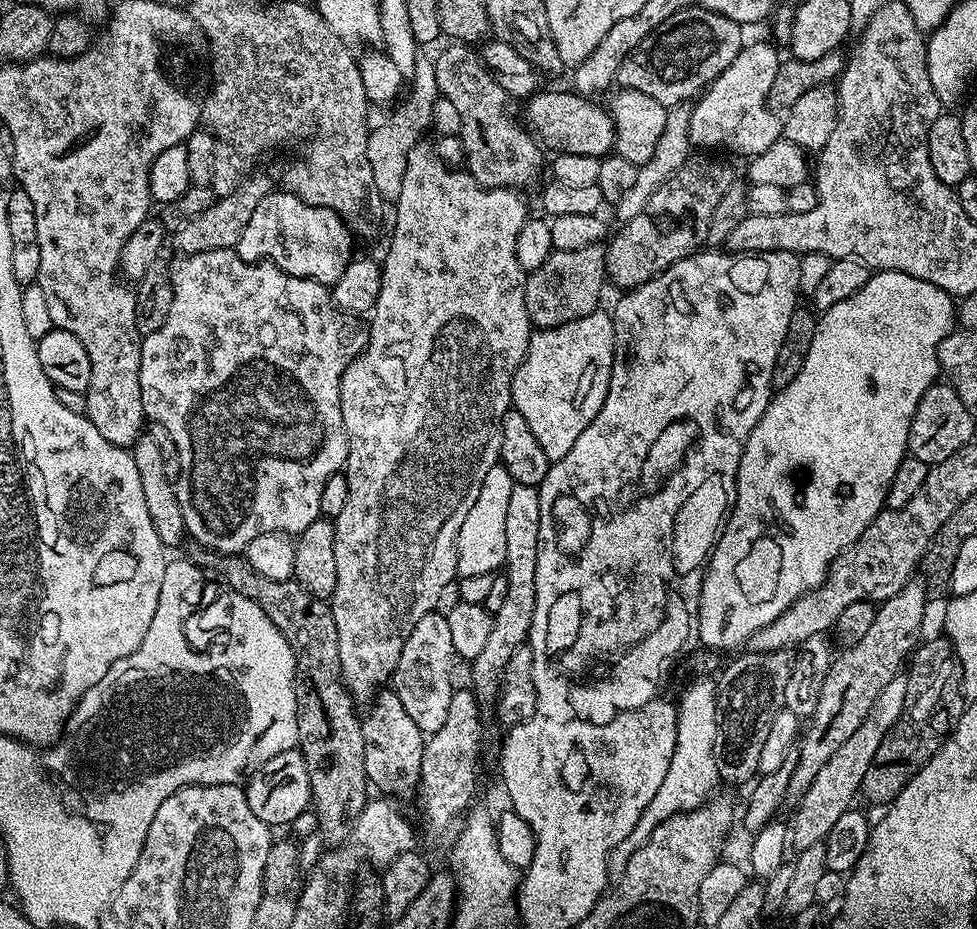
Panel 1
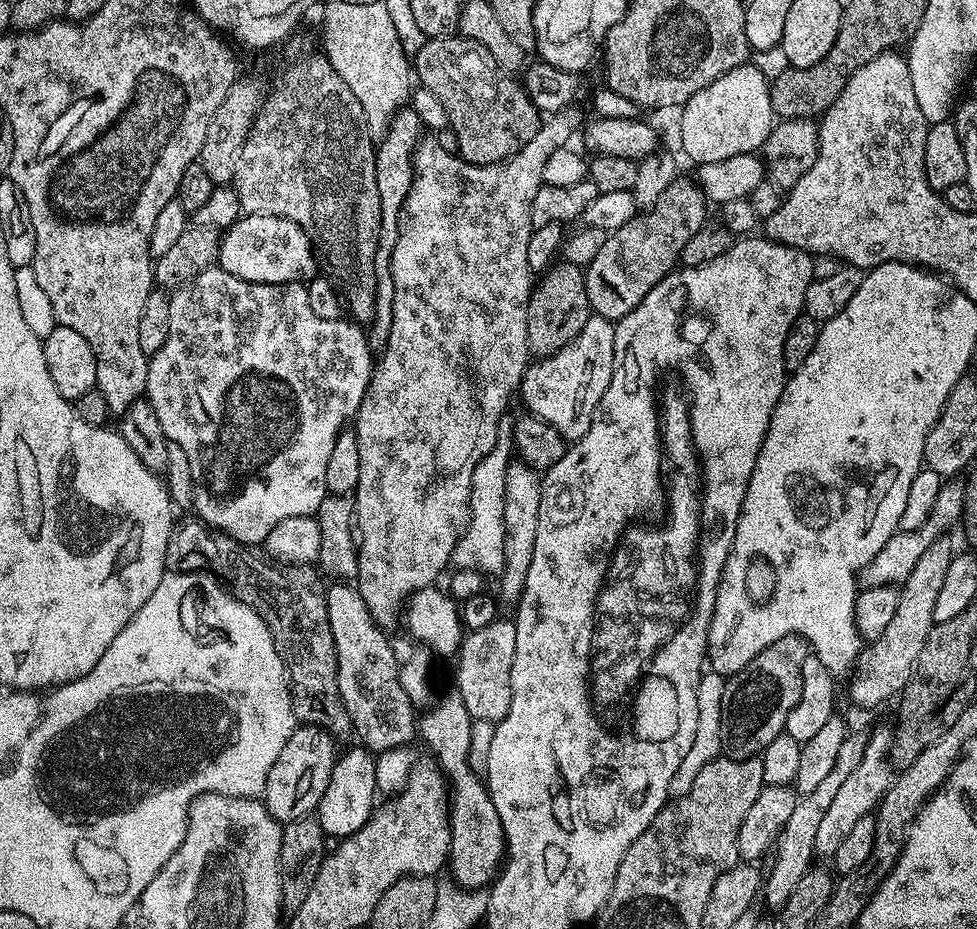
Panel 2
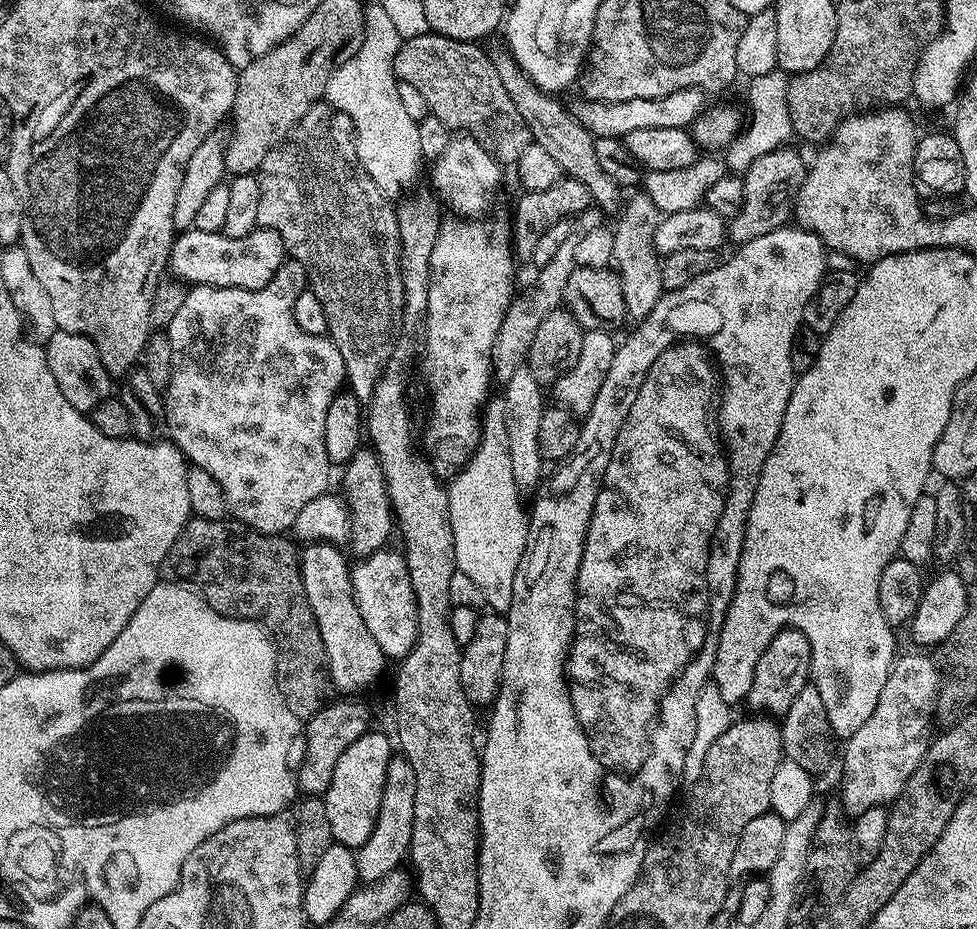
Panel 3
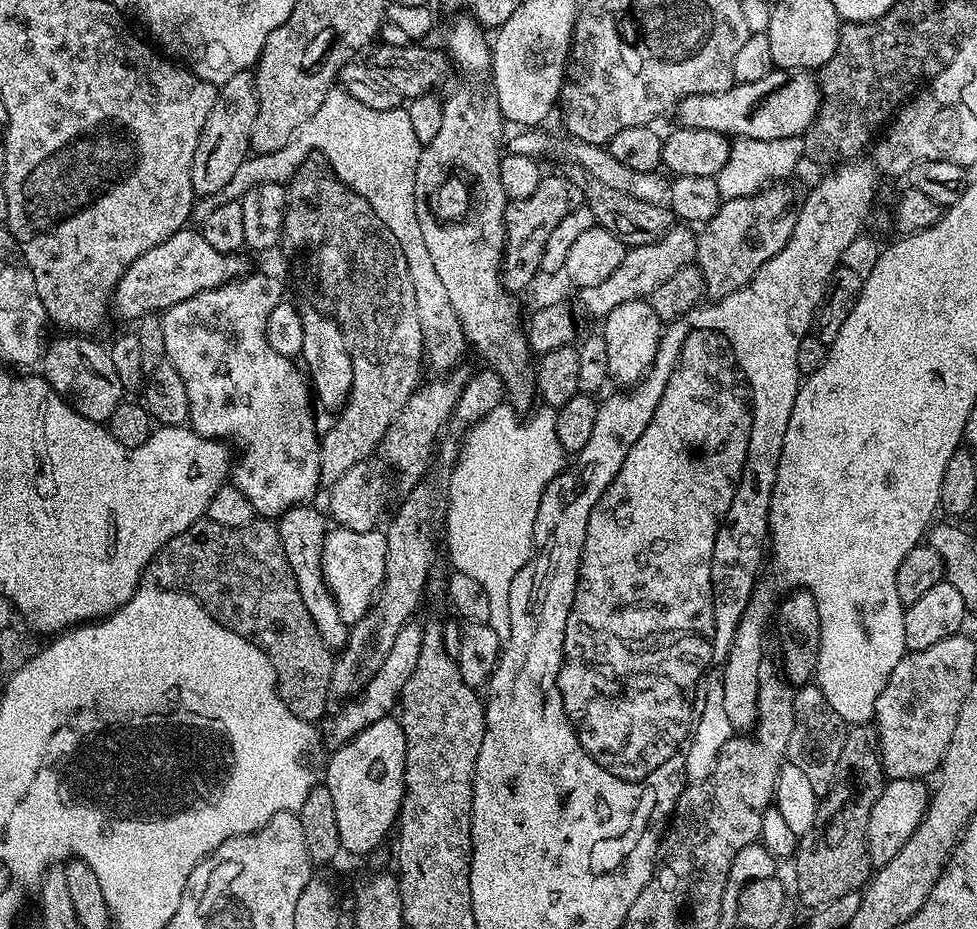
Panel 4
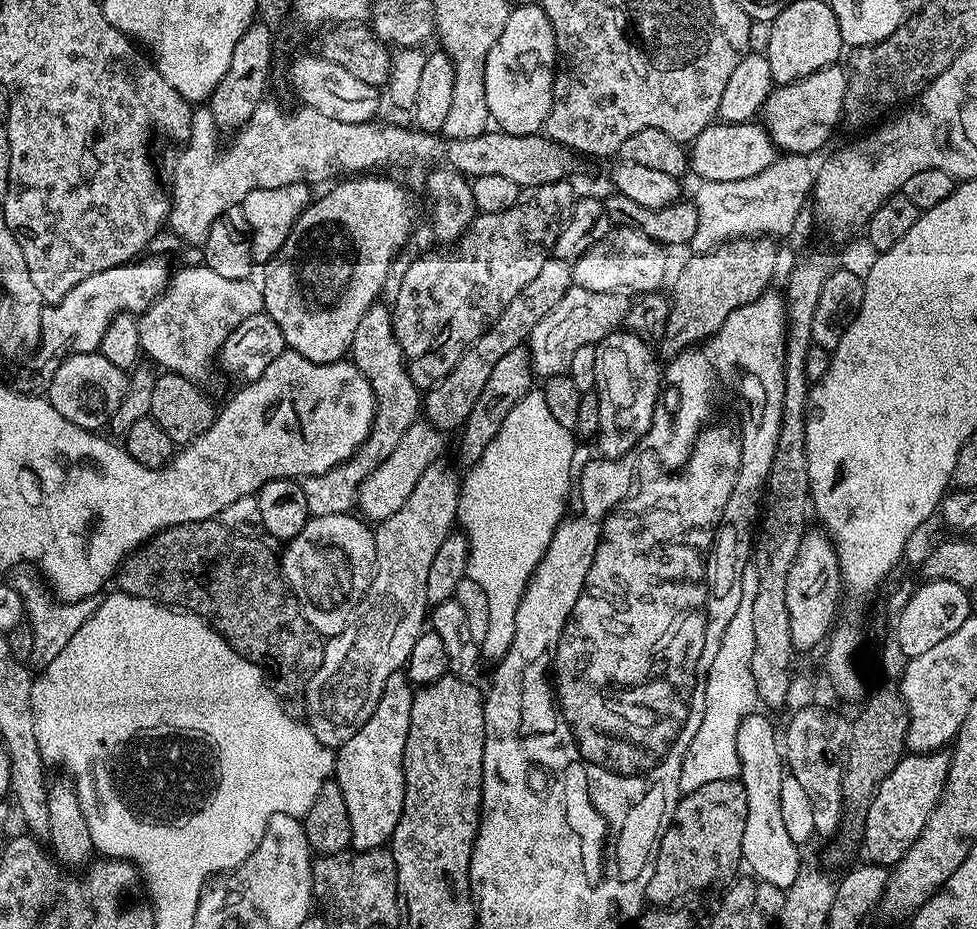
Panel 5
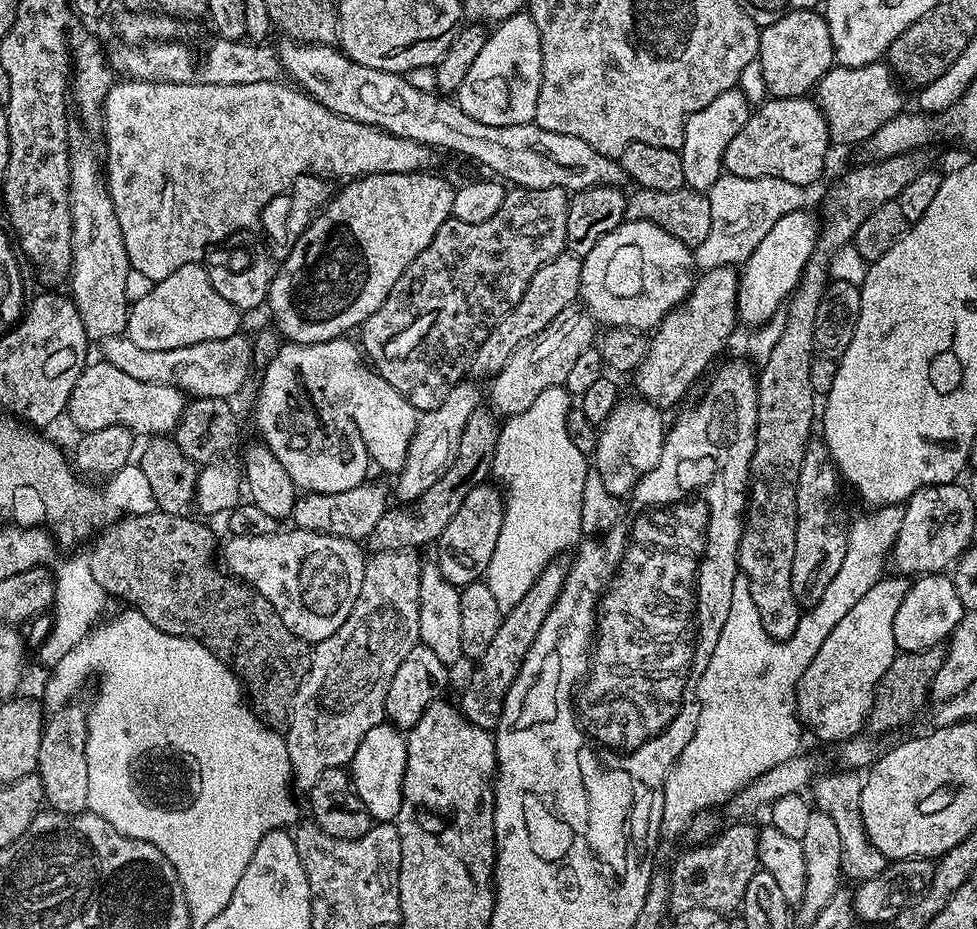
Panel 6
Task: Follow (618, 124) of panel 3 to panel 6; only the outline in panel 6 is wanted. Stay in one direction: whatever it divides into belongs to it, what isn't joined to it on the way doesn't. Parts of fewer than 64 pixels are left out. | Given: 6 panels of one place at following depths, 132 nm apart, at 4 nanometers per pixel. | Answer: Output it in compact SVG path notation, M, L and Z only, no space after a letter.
M877 62L857 68L832 67L814 89L816 105L822 110L828 127L828 139L836 144L863 145L890 118L905 111L901 85L887 63Z

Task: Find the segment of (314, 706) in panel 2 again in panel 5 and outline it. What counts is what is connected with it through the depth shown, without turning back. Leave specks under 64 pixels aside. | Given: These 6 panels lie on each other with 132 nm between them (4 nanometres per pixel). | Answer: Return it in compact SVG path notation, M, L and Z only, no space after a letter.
M216 518L170 526L151 536L124 559L118 573L118 588L131 596L141 596L202 617L233 650L264 669L274 681L277 693L299 697L309 678L322 666L326 640L306 622L292 589L280 574L277 553L272 553L262 541L255 536L234 536Z

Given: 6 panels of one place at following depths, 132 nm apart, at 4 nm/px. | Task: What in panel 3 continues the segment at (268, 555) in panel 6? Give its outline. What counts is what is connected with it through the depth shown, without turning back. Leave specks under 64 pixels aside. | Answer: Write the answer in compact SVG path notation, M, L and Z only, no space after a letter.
M388 551L374 552L351 565L352 593L374 642L378 642L389 661L399 662L416 641L416 595L410 586L408 564L403 555L399 551Z

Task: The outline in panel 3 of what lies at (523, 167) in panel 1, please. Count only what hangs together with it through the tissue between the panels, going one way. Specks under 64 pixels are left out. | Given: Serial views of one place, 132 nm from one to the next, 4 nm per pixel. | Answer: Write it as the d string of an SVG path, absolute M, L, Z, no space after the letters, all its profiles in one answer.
M429 31L401 43L394 58L396 74L401 81L410 83L422 94L431 115L442 118L448 128L474 137L501 165L512 166L519 161L522 150L534 142L532 132L526 126L522 114L518 114L518 106L514 106L510 94L506 94L506 86L502 86L502 78L498 78L495 63L480 47L476 42L446 38Z

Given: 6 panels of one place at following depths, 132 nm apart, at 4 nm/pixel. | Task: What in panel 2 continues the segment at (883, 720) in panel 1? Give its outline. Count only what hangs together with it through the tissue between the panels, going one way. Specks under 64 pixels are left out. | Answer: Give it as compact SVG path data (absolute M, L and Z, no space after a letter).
M850 734L842 742L842 750L838 750L838 762L834 762L834 767L830 769L830 774L826 778L822 778L822 782L815 790L805 796L797 799L794 810L790 813L786 826L780 832L774 846L776 857L772 860L772 869L766 872L766 879L762 884L762 900L772 907L772 910L779 910L786 902L786 898L790 898L790 893L794 890L794 886L798 886L802 874L806 874L808 869L814 864L814 837L821 824L822 818L826 815L826 809L830 807L830 801L838 795L838 790L842 787L842 782L846 782L846 778L850 778L850 774L854 772L858 762L862 760L864 746L866 740L862 735Z

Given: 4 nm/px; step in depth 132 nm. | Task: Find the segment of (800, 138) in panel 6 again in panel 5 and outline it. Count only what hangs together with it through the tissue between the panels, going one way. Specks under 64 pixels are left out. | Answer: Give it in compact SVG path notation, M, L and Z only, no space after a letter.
M713 122L690 145L690 172L710 183L735 182L755 176L776 161L778 149L760 122L731 124Z

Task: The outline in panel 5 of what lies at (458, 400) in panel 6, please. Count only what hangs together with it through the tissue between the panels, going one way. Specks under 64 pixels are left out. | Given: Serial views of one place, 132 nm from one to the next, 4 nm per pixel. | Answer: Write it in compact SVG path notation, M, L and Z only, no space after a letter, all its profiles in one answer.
M427 422L411 424L406 430L402 442L398 442L394 454L390 454L390 458L386 458L386 462L382 462L382 466L378 466L371 472L366 478L366 482L362 482L358 508L363 519L368 522L379 522L390 518L390 514L394 514L400 509L402 502L406 502L406 498L410 498L414 485L417 484L418 478L422 478L426 466L430 466L435 460L441 459L445 455L444 440L446 440L445 433L433 424Z

